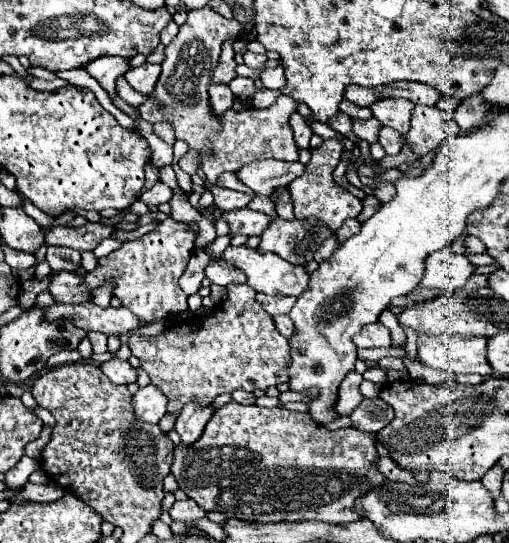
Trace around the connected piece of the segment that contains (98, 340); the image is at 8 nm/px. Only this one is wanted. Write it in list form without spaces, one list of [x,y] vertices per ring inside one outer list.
[[[89,332],[87,334],[91,344],[93,344],[93,352],[107,352],[107,336],[101,334],[101,332]]]

